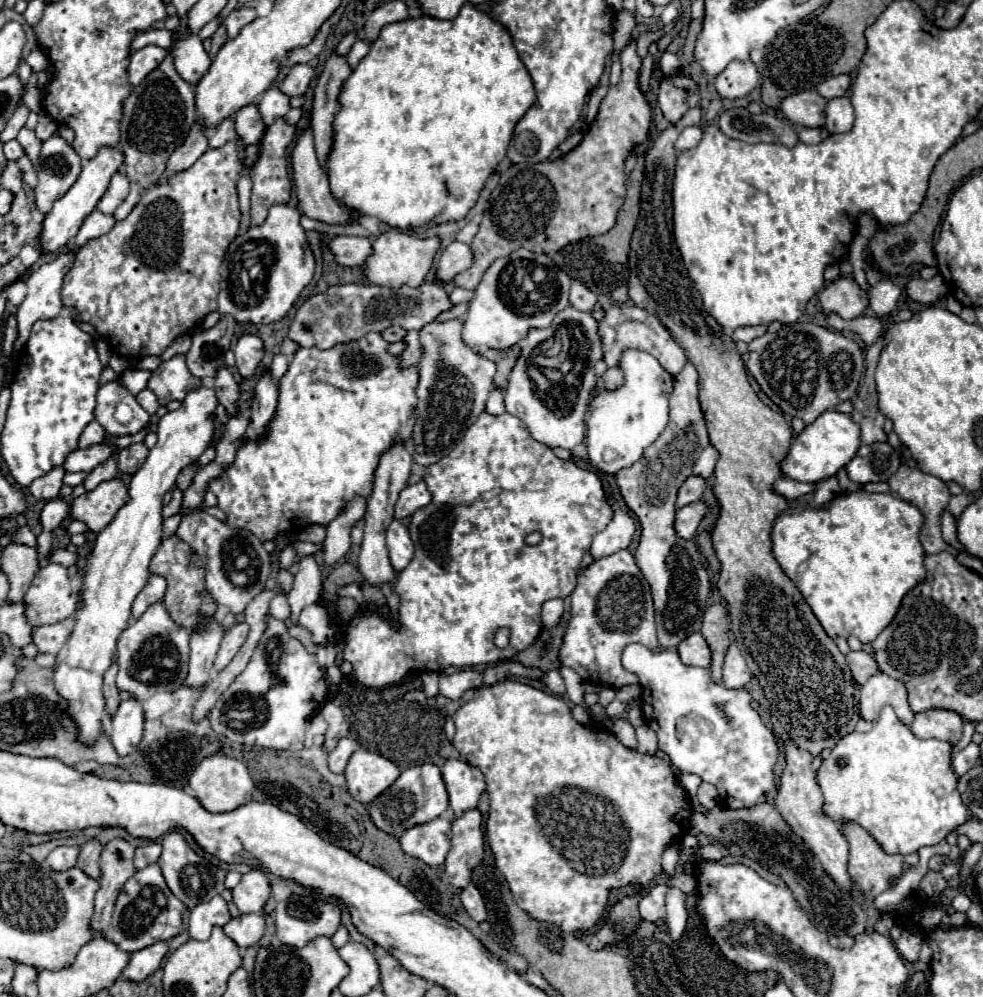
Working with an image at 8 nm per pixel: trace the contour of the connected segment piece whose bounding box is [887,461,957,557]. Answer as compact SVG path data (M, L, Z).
M905 461L901 463L901 467L897 469L897 473L893 473L887 481L887 485L891 487L893 493L901 495L901 499L913 503L915 507L921 509L921 513L925 515L925 525L921 529L921 543L923 543L923 549L927 553L941 553L941 551L947 551L951 553L953 557L957 557L957 549L953 549L949 543L943 541L941 537L941 529L939 529L939 515L941 511L947 507L949 499L951 499L951 493L949 493L949 487L945 481L933 477L933 475L927 475L927 473L921 473L919 467L909 467Z

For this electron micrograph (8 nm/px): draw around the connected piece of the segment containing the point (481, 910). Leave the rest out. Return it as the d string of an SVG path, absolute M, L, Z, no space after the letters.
M473 883L463 889L463 893L461 893L461 903L463 903L463 907L467 909L467 913L469 913L475 921L487 921L485 901L483 901L479 889L477 889Z

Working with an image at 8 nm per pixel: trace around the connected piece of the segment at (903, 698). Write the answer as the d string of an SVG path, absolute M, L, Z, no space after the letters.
M879 671L869 677L869 681L861 687L861 717L865 721L875 721L883 705L893 705L897 717L909 725L913 721L913 711L907 703L907 689L901 681Z

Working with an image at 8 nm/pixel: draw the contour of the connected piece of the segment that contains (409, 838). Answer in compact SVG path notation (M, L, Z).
M437 817L429 823L415 825L401 835L401 847L415 859L441 865L451 847L451 823L445 817Z

